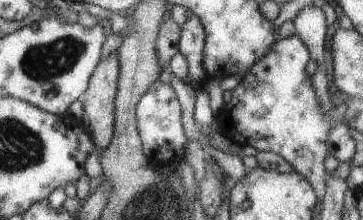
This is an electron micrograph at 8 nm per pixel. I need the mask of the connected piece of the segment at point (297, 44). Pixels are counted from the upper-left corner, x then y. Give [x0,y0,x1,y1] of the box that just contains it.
[218,36,337,198]

